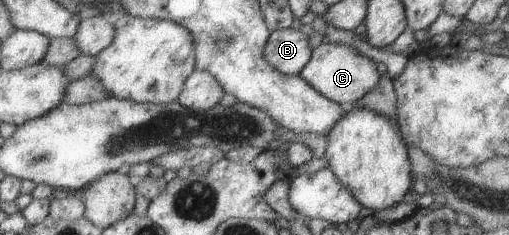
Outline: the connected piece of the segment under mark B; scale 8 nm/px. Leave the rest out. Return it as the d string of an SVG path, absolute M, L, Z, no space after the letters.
M292 28L273 30L263 49L265 61L284 74L300 75L309 63L312 49L309 37Z

